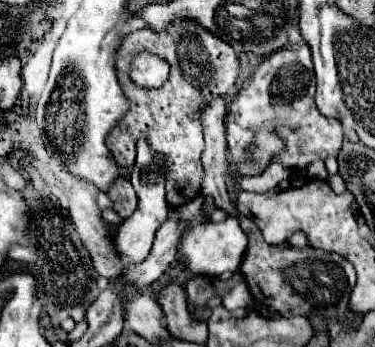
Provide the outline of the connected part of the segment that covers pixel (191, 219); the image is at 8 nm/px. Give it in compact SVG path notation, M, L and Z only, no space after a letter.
M196 195L194 199L190 199L188 203L184 203L184 207L172 209L172 213L186 223L178 251L184 259L184 265L194 273L194 275L204 275L204 277L218 277L226 271L238 271L240 261L244 257L246 245L248 245L248 237L240 227L238 217L230 215L224 221L210 221L204 211L202 211L202 195Z

